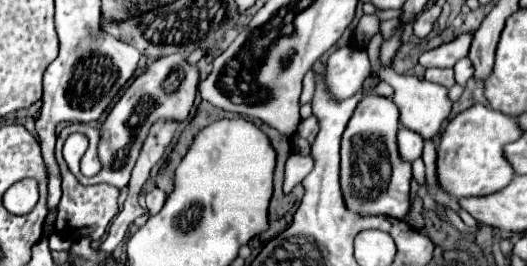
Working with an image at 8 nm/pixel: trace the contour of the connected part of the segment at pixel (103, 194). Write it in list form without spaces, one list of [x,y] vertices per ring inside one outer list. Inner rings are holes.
[[[56,143],[56,159],[60,165],[60,173],[62,173],[62,199],[58,205],[58,215],[56,215],[56,233],[62,235],[68,241],[80,239],[80,237],[92,237],[92,241],[98,241],[102,238],[110,225],[110,221],[114,219],[114,215],[118,213],[118,195],[120,191],[112,185],[94,185],[94,187],[86,187],[80,185],[78,179],[70,173],[66,161],[62,159],[62,143]]]

